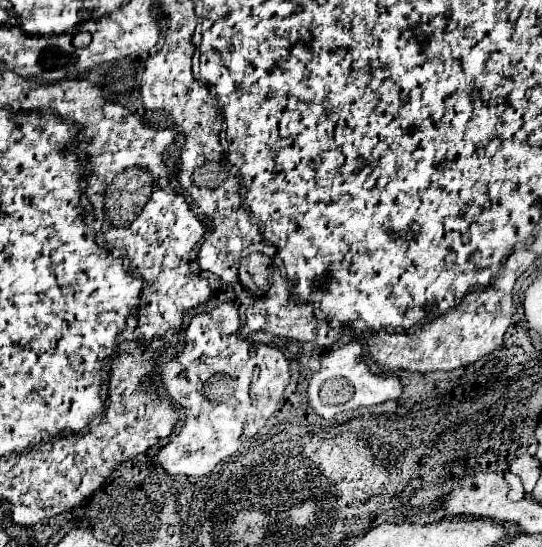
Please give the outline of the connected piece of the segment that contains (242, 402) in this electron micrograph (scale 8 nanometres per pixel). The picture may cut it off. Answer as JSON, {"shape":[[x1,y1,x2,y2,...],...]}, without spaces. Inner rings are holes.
{"shape":[[223,302,207,312,199,314,191,320,187,328,187,344,179,358,171,360,163,368,163,384,167,388,169,398,175,406,183,410,185,424,181,432,159,450,153,462,161,464,169,474,185,474,185,476,205,476,221,462,223,456,229,456,241,448,241,444,249,442,269,420,269,416,277,410,283,390,289,384,289,362,287,358,271,346,253,344,239,336,239,312,233,302]]}

